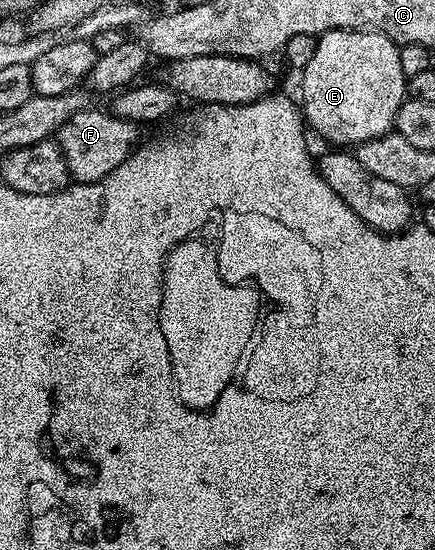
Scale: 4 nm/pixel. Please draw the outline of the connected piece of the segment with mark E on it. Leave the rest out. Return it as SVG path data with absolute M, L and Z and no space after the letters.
M328 31L316 40L314 57L302 69L299 102L307 126L340 149L355 149L360 144L389 134L395 128L396 114L406 98L406 78L399 60L400 47L385 35L373 31Z

